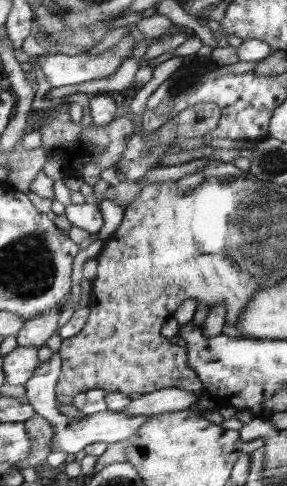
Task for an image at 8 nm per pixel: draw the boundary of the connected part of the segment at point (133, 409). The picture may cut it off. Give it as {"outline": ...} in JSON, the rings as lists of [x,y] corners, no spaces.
{"outline":[[[179,388],[160,389],[145,395],[138,400],[131,400],[121,413],[127,415],[158,415],[165,412],[190,409],[199,400],[199,393]]]}

